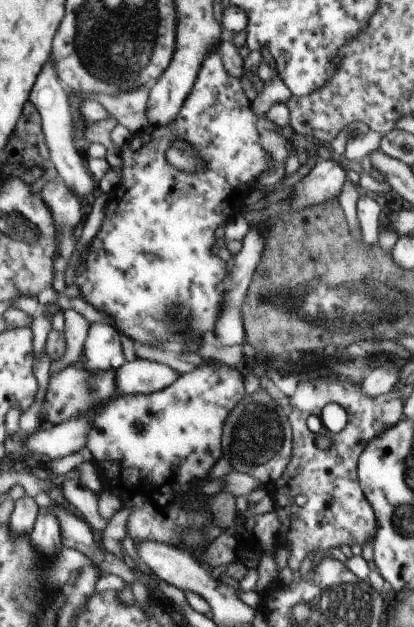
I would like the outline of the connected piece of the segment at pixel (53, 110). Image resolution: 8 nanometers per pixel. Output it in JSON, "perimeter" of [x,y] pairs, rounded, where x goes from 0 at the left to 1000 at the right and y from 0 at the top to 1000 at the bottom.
{"perimeter":[[[114,102],[104,108],[104,124],[94,124],[94,137],[85,137],[85,150],[75,150],[75,163],[89,167],[101,185],[111,228],[126,244],[126,260],[138,278],[179,303],[186,313],[220,316],[239,303],[234,300],[234,284],[220,270],[220,258],[181,236],[181,188],[171,175],[171,159],[152,131],[143,124],[130,102]]]}

